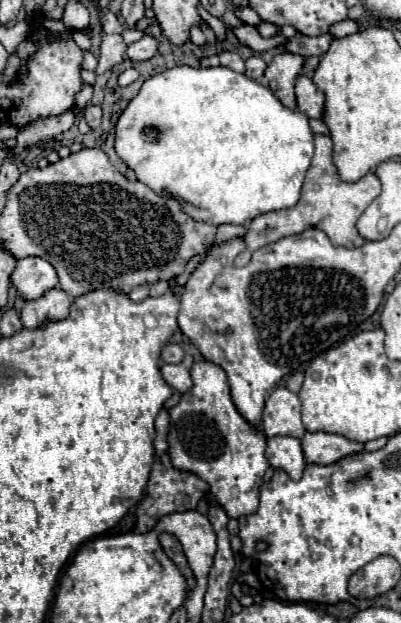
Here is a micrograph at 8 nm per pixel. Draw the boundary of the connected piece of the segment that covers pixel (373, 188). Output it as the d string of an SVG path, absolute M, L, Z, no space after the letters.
M314 135L314 145L316 145L316 151L314 151L312 165L310 165L304 185L302 185L300 201L292 209L270 211L270 213L264 213L264 215L258 215L256 219L252 219L246 227L246 235L242 237L246 243L246 253L254 253L256 249L260 249L268 243L274 243L282 237L296 235L310 227L324 231L336 247L362 247L364 245L364 239L358 235L356 221L364 213L368 203L372 203L376 199L376 195L380 195L378 177L374 173L368 173L368 175L364 175L364 179L360 179L356 183L340 181L336 167L332 163L332 139L328 135Z

